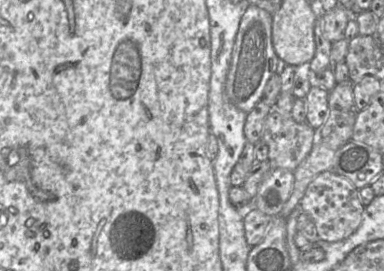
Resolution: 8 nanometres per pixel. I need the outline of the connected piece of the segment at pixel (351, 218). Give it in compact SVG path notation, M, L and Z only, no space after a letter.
M332 170L320 173L308 185L298 207L312 219L317 235L326 242L337 242L351 236L360 226L365 209L359 189Z

